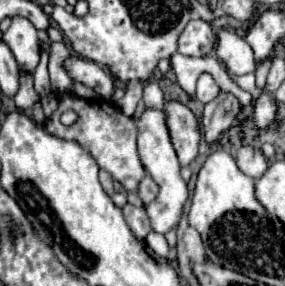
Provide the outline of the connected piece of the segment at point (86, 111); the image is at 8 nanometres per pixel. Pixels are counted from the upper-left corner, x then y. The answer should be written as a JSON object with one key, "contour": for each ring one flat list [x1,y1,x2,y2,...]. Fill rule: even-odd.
{"contour":[[66,92,60,96,58,110,46,122,46,130,58,138,76,140,84,150,88,150,94,156,96,164,102,170,112,174,112,178,124,186,124,190,138,192,140,180,146,176,146,170,144,170,138,152,136,152,136,120,134,118,114,114,112,108,110,110,104,108,98,100,86,100,86,98,78,98,74,94],[66,110,74,110,78,114,78,120,72,126,64,126,60,122,62,112,66,112]]}

